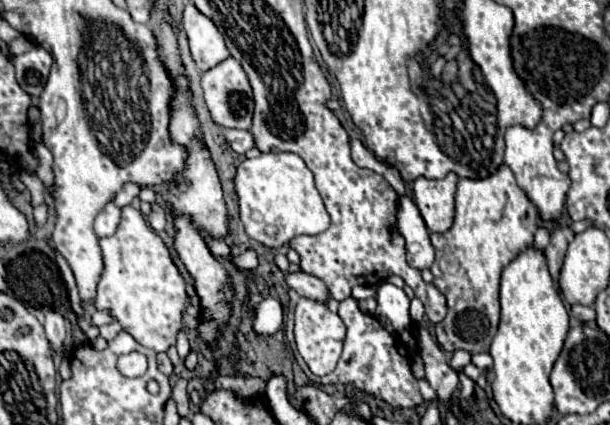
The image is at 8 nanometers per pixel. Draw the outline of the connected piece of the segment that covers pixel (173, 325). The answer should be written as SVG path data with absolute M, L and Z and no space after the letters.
M122 207L122 221L112 237L100 239L104 269L96 285L94 307L110 311L110 315L128 331L140 345L156 353L168 351L176 343L176 333L182 327L182 311L186 309L186 281L174 265L166 243L146 223L140 209Z

